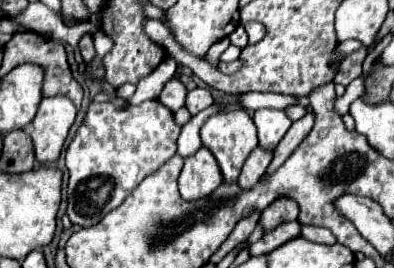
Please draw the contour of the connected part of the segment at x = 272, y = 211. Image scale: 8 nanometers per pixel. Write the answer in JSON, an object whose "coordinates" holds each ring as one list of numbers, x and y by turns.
{"coordinates":[[279,197,275,199,263,213,261,213,261,219,259,223,267,229,273,229,275,225,283,223,283,221,295,221,299,215,299,205,297,201,289,199,289,197]]}

